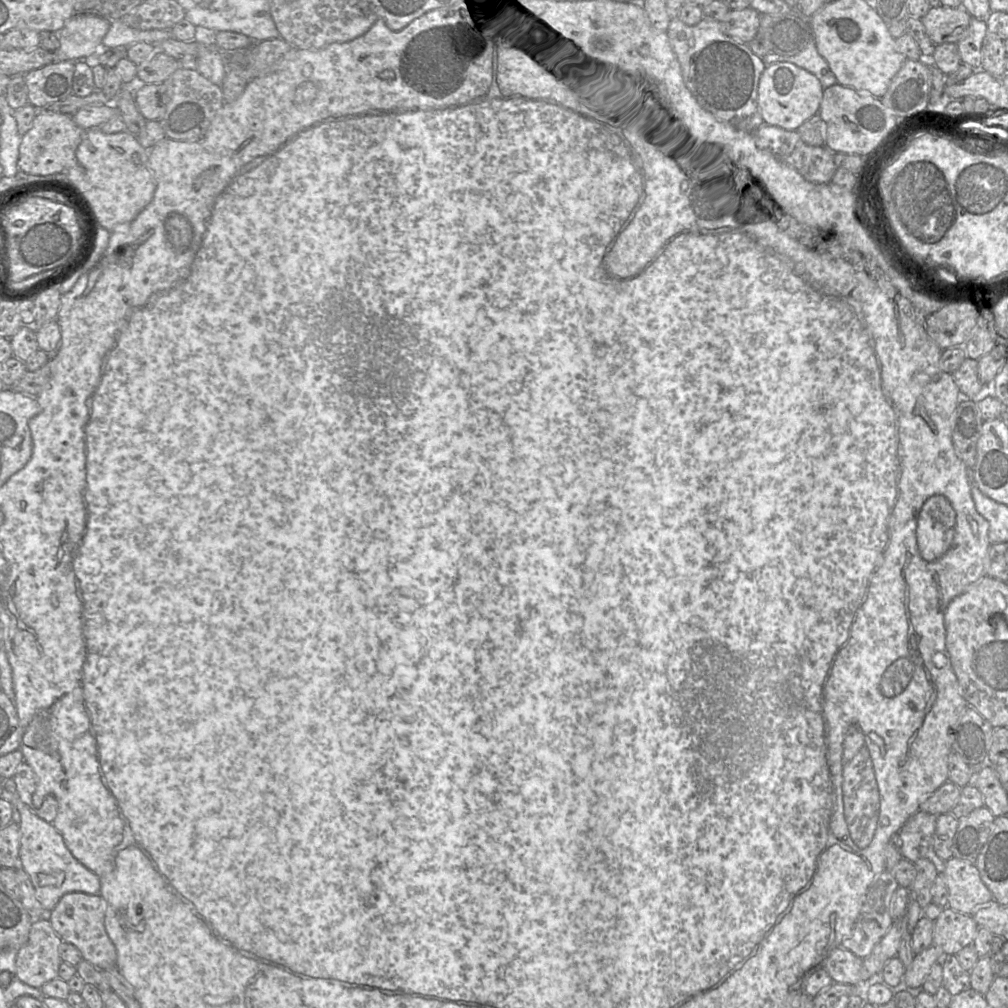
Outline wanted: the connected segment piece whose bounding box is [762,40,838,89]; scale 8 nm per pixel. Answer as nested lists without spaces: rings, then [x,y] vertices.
[[[814,40],[810,41],[804,50],[794,56],[770,53],[762,59],[766,66],[777,62],[795,64],[814,74],[824,89],[838,83],[827,61],[819,54]]]

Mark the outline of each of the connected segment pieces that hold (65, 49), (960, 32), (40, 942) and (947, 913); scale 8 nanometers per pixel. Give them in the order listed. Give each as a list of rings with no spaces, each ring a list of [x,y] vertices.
[[[75,13],[58,32],[60,46],[53,52],[55,62],[78,61],[96,54],[110,24],[99,15]]]
[[[940,6],[930,8],[921,21],[934,45],[957,44],[967,36],[971,16],[963,7],[955,9]]]
[[[48,919],[33,920],[29,939],[17,952],[17,977],[34,988],[41,988],[59,977],[62,962],[59,946],[62,941]]]
[[[949,907],[943,908],[933,924],[933,945],[944,955],[957,955],[964,947],[972,945],[979,926],[969,914],[956,912]]]

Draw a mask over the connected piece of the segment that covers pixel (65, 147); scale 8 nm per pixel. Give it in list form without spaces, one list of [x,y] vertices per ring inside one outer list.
[[[38,110],[31,128],[21,138],[18,169],[30,175],[47,176],[75,166],[76,150],[84,133],[85,131],[74,123],[72,115]]]

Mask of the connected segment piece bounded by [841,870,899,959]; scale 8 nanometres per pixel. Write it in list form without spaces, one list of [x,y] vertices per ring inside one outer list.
[[[883,871],[868,888],[851,933],[841,942],[841,947],[861,959],[867,957],[893,924],[891,903],[899,884],[892,871]]]

